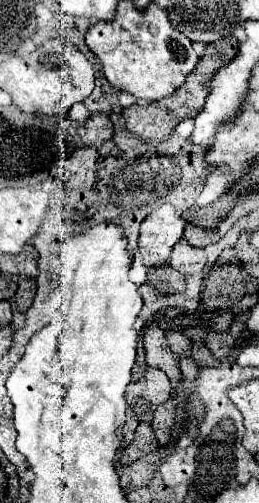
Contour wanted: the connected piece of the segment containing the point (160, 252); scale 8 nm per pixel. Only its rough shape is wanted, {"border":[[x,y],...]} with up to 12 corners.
{"border":[[171,204],[141,224],[145,266],[165,264],[183,236],[185,220]]}

